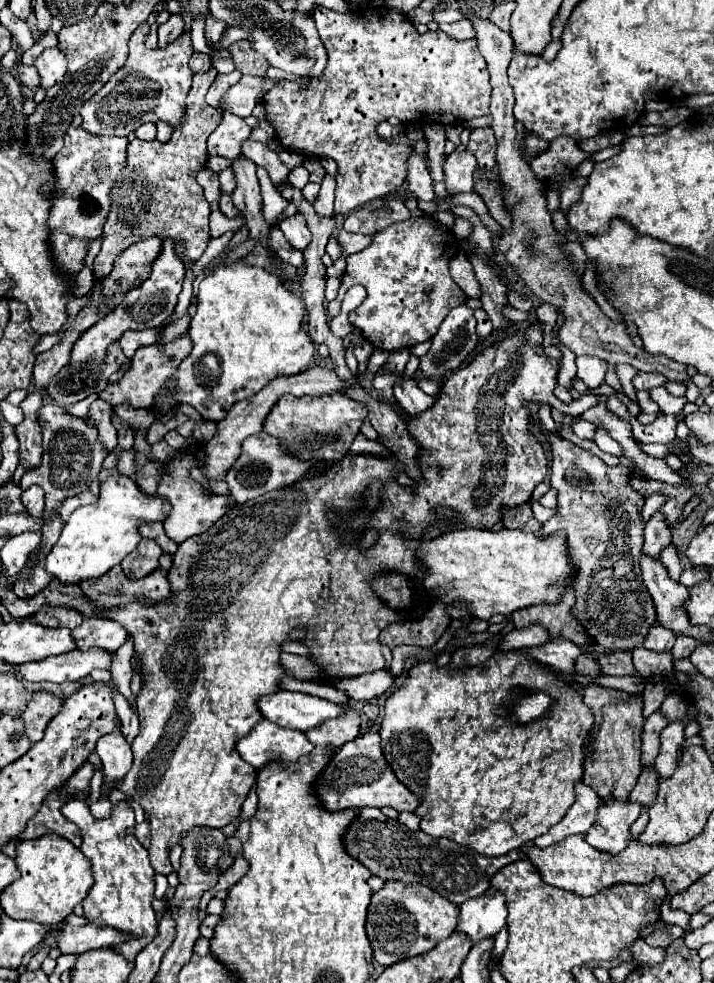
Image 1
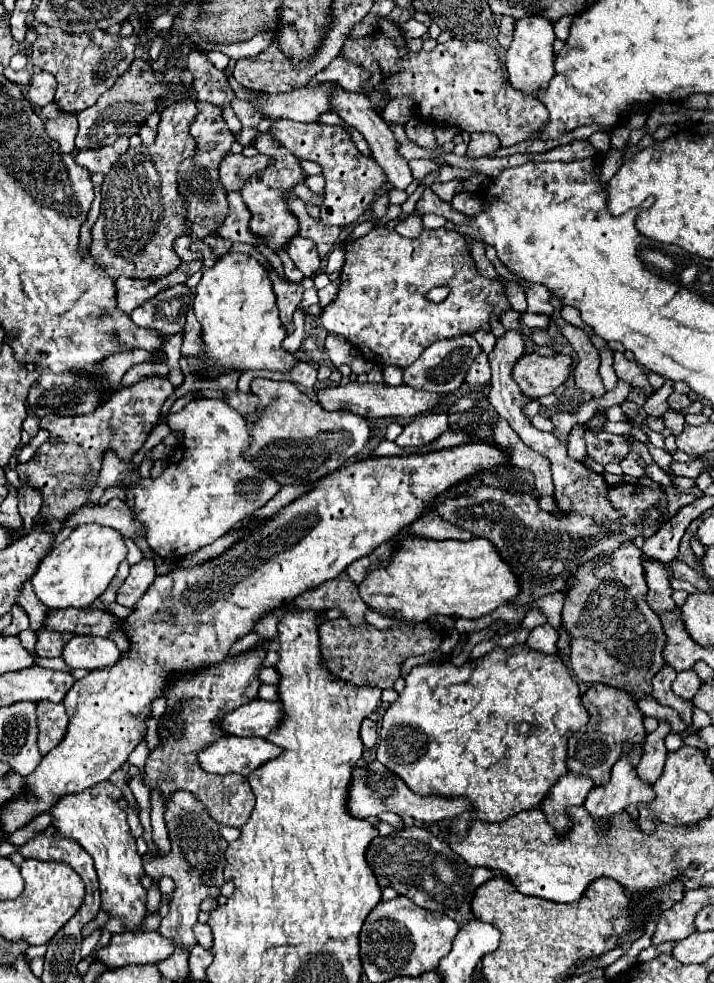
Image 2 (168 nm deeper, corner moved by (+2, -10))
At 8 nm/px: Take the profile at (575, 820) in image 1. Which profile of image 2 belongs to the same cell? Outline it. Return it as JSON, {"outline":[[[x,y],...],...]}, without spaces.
{"outline":[[[575,773],[563,775],[551,787],[551,793],[547,795],[547,799],[543,799],[541,811],[545,813],[547,821],[551,823],[551,827],[559,835],[565,835],[565,833],[571,831],[573,821],[571,821],[569,809],[575,807],[575,805],[583,805],[591,789],[593,789],[591,779],[589,777],[579,777]]]}

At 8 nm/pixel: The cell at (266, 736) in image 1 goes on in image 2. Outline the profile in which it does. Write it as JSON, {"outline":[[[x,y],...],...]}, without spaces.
{"outline":[[[223,737],[199,753],[199,765],[207,773],[249,775],[263,763],[279,757],[283,749],[261,737]]]}

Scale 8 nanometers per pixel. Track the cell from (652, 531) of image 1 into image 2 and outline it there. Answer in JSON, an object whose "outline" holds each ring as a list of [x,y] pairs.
{"outline":[[[643,559],[643,569],[645,569],[645,581],[647,581],[647,603],[655,613],[673,609],[675,603],[671,599],[671,585],[669,585],[669,571],[667,565],[661,561],[651,561]]]}

